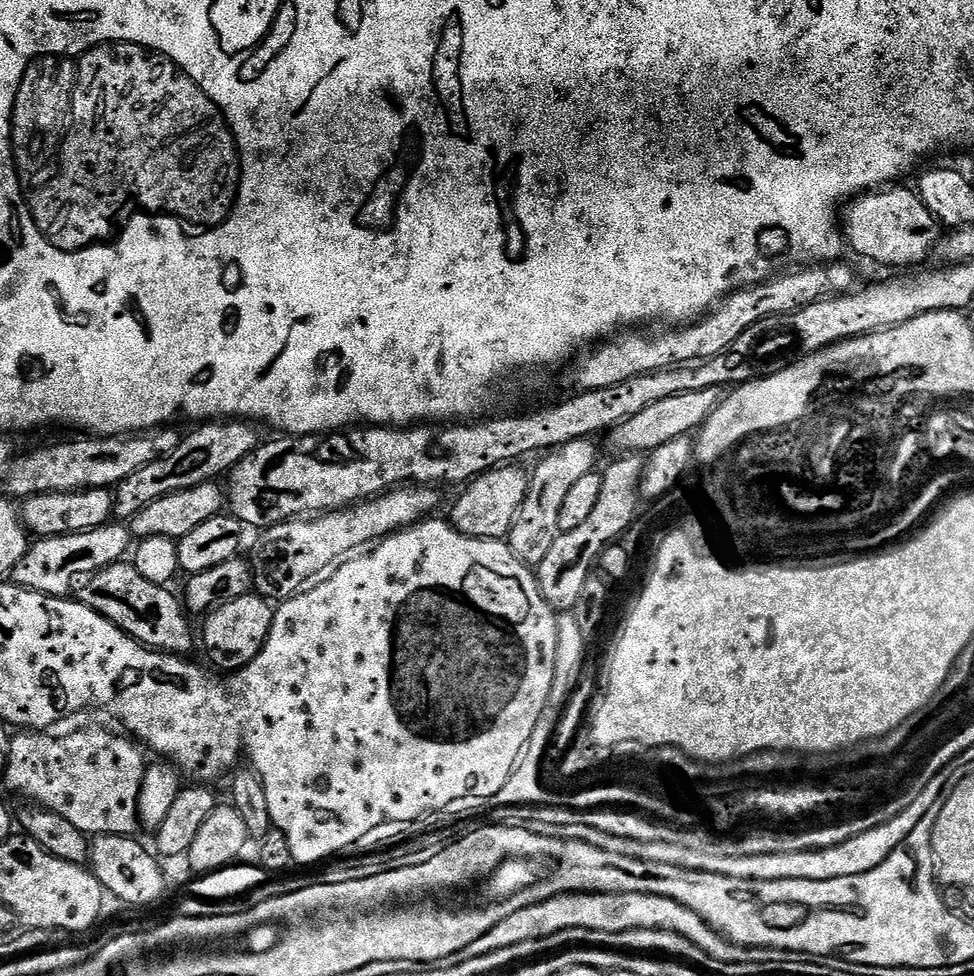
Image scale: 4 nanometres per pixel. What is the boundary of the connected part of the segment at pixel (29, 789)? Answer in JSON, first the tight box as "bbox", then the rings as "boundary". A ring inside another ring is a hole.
{"bbox":[2,728,146,838],"boundary":[[[88,728],[69,736],[48,736],[52,734],[44,730],[17,731],[9,739],[8,764],[2,776],[17,797],[58,813],[89,838],[135,837],[141,831],[138,794],[146,771],[146,752],[139,743],[117,732]]]}

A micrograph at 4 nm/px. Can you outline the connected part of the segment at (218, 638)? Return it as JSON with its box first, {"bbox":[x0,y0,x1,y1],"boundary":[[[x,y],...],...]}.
{"bbox":[204,594,274,674],"boundary":[[[249,594],[242,598],[227,600],[219,608],[213,608],[207,613],[204,624],[204,648],[208,651],[207,663],[213,669],[224,674],[239,672],[251,660],[258,658],[266,638],[270,634],[274,608],[265,597],[259,594]]]}

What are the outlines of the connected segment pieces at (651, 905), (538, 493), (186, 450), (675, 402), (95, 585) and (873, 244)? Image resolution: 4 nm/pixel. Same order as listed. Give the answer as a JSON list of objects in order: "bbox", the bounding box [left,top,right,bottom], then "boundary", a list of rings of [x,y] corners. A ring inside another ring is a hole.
[{"bbox":[483,892,722,952],"boundary":[[[562,892],[559,896],[551,896],[549,900],[539,900],[537,904],[525,903],[524,908],[512,908],[509,911],[507,918],[502,921],[501,924],[495,924],[494,927],[488,933],[484,935],[483,943],[486,946],[488,952],[500,951],[506,947],[512,947],[518,943],[524,943],[527,940],[538,940],[546,936],[552,936],[554,933],[562,930],[572,930],[574,927],[584,927],[586,930],[594,931],[610,931],[610,932],[620,932],[620,931],[634,931],[637,928],[657,928],[662,931],[670,931],[671,928],[684,928],[684,933],[688,932],[688,938],[692,936],[692,939],[687,943],[690,945],[694,940],[700,940],[700,944],[708,944],[708,948],[716,948],[716,952],[720,952],[720,939],[722,936],[716,932],[715,929],[710,927],[707,922],[704,921],[694,910],[690,910],[686,906],[682,906],[677,900],[671,900],[665,896],[659,896],[658,894],[650,894],[649,892]]]},{"bbox":[506,439,597,566],"boundary":[[[595,439],[575,440],[566,442],[561,448],[553,448],[547,454],[541,455],[536,469],[531,469],[528,482],[528,493],[514,518],[512,528],[508,531],[506,542],[519,560],[529,566],[535,566],[546,558],[550,546],[554,546],[556,537],[561,531],[558,527],[558,513],[562,510],[562,502],[574,486],[586,474],[597,471]]]},{"bbox":[114,418,262,522],"boundary":[[[220,418],[215,422],[204,422],[192,433],[185,435],[170,454],[142,466],[135,474],[130,474],[121,484],[114,488],[114,516],[117,521],[128,522],[138,510],[150,506],[158,498],[166,498],[178,490],[193,488],[217,479],[216,475],[227,474],[242,458],[246,458],[262,443],[260,432],[255,423],[244,418]]]},{"bbox":[610,389,722,454],"boundary":[[[721,389],[690,390],[686,394],[674,394],[670,398],[662,398],[662,402],[654,402],[654,406],[646,406],[632,418],[613,428],[610,433],[612,444],[620,454],[647,454],[653,452],[662,442],[670,442],[670,438],[678,438],[688,433],[695,433],[699,422],[716,411],[722,399]]]},{"bbox":[78,562,192,654],"boundary":[[[121,562],[106,566],[87,577],[79,588],[78,599],[81,604],[90,606],[90,610],[102,614],[102,618],[114,622],[114,626],[118,626],[140,644],[173,654],[188,654],[191,650],[192,628],[188,625],[189,617],[181,597],[177,593],[175,596],[171,587],[142,578],[135,563]]]},{"bbox":[842,186,942,268],"boundary":[[[884,186],[863,193],[847,205],[848,213],[846,208],[842,216],[842,235],[851,251],[853,248],[858,255],[876,264],[893,264],[896,268],[931,257],[934,242],[939,241],[942,235],[919,195],[911,187],[900,187],[904,186]]]}]

